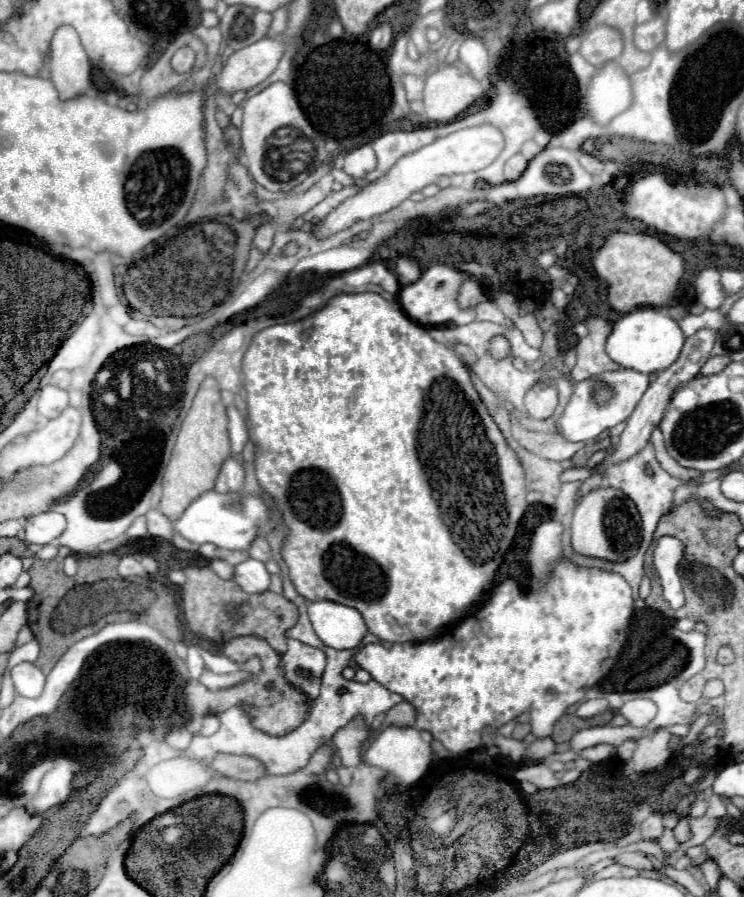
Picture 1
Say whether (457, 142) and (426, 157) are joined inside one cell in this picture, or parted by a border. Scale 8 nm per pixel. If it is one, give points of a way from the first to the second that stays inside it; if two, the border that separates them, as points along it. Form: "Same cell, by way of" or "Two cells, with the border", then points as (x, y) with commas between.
Same cell, by way of (441, 147)

